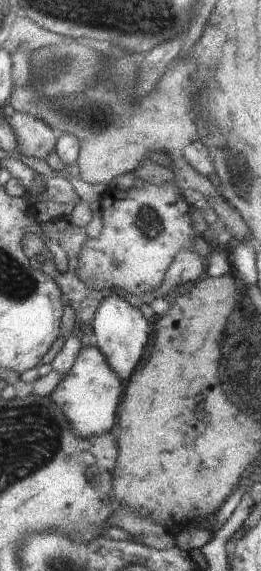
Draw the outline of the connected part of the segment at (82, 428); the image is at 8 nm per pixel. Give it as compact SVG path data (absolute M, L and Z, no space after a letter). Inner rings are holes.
M87 345L87 347L80 347L73 367L69 369L69 375L60 379L51 391L49 399L55 407L59 407L63 415L67 415L67 421L71 423L70 428L71 431L75 431L75 435L91 437L111 429L119 393L121 393L119 377L109 369L107 360L103 359L103 355L97 351L97 348Z

